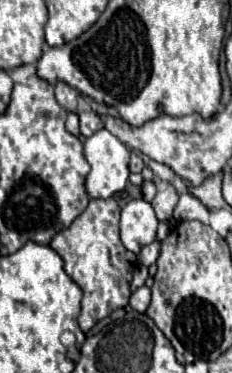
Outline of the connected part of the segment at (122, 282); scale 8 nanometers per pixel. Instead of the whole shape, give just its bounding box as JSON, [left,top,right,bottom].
[50,199,138,333]

